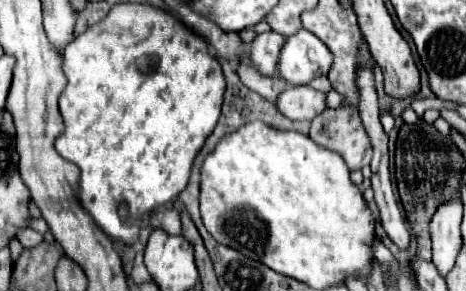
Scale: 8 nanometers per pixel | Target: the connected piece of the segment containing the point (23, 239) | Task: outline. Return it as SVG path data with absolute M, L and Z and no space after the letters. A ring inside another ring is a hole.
M22 229L18 233L18 241L24 245L24 247L36 247L38 243L42 243L42 235L34 229Z

